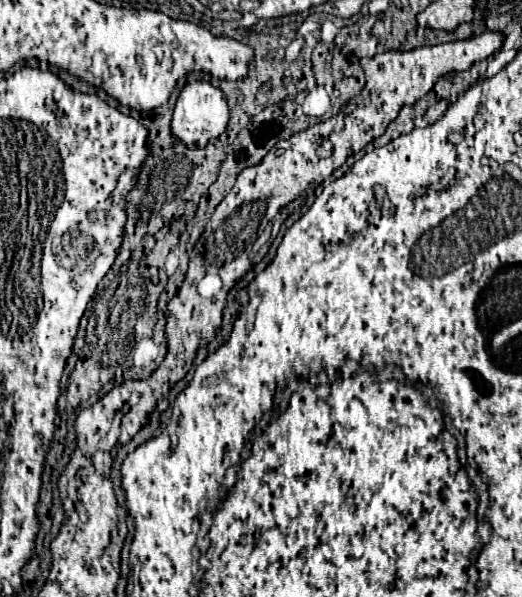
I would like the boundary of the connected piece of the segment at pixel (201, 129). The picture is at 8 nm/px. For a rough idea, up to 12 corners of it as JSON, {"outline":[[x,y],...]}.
{"outline":[[186,84],[170,134],[204,148],[228,124],[222,90]]}

